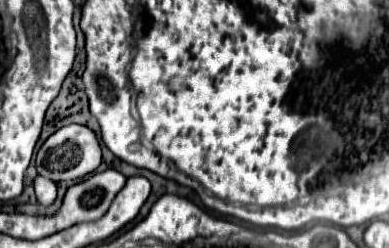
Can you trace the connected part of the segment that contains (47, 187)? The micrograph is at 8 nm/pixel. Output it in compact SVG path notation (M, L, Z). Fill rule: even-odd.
M38 175L34 179L34 191L36 191L38 203L42 203L42 205L52 205L56 199L56 183L52 179Z

